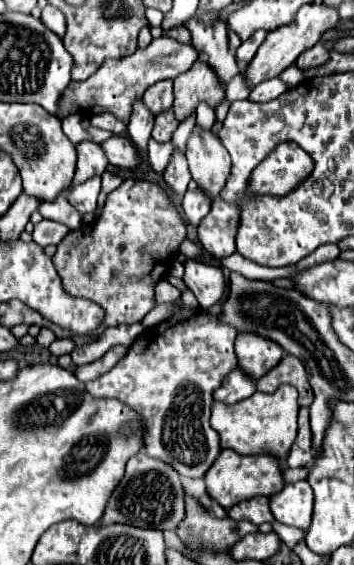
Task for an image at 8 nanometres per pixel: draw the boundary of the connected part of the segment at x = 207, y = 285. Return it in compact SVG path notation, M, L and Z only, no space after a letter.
M188 260L184 268L184 282L194 292L200 308L206 310L222 300L226 292L226 278L218 266Z

